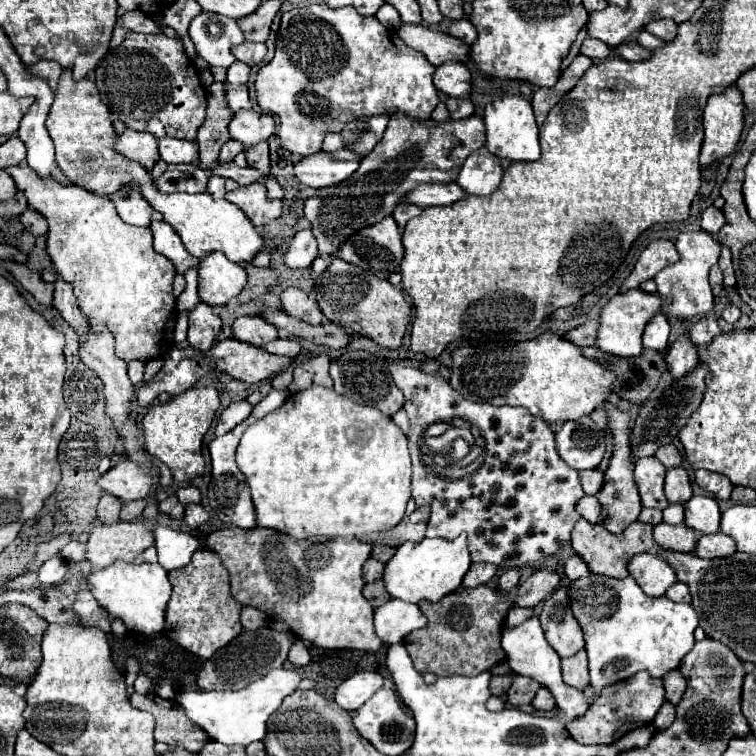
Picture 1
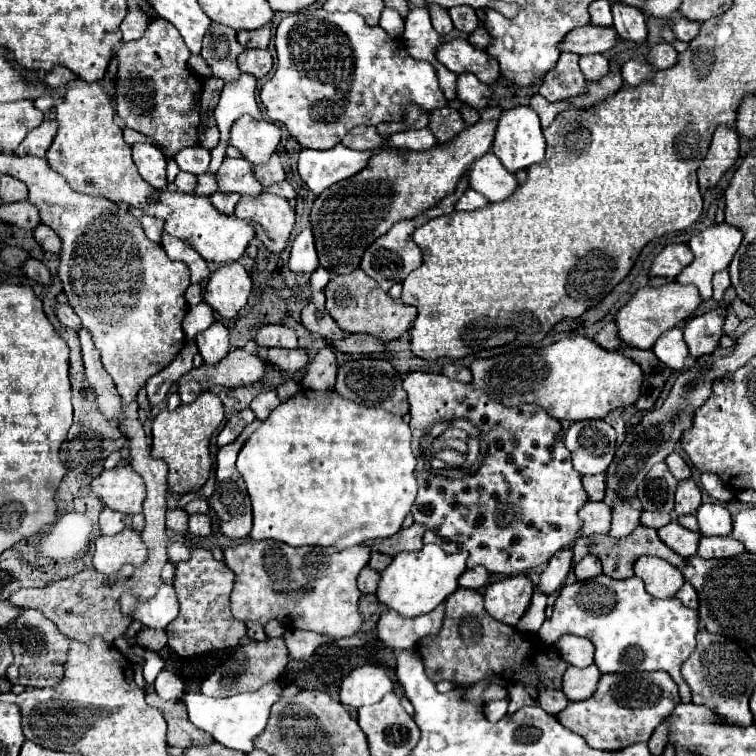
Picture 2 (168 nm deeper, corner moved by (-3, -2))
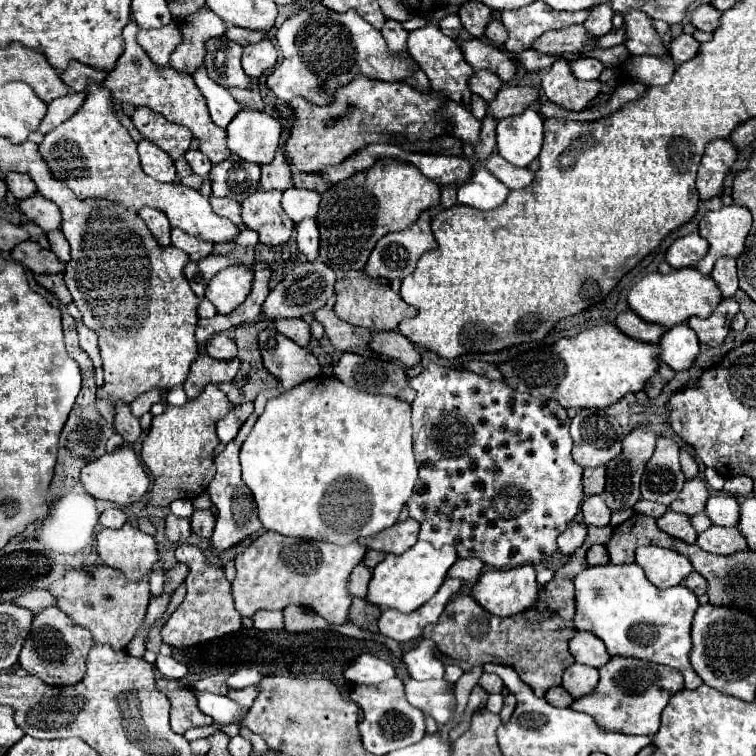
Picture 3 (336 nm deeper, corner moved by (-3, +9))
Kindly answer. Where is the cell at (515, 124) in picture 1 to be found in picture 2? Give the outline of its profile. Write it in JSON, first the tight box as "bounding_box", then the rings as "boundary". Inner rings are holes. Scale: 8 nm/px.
{"bounding_box":[492,105,546,173],"boundary":[[[518,105],[518,107],[502,111],[500,121],[498,121],[498,129],[496,129],[496,137],[492,143],[492,153],[502,161],[502,165],[510,173],[516,173],[518,169],[526,169],[534,163],[540,163],[544,159],[544,149],[546,149],[546,141],[542,135],[540,119],[532,107]]]}

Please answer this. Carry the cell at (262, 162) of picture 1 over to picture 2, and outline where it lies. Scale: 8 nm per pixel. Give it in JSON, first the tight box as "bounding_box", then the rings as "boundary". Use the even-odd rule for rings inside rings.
{"bounding_box":[254,153,286,187],"boundary":[[[276,153],[268,159],[268,163],[260,165],[260,167],[254,165],[254,175],[256,175],[256,179],[258,179],[264,187],[266,187],[266,185],[272,185],[272,183],[278,183],[278,181],[284,181],[284,177],[286,177]]]}

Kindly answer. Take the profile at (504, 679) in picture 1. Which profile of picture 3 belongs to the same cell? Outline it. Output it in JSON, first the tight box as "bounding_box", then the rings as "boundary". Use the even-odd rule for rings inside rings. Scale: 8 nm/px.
{"bounding_box":[478,674,504,694],"boundary":[[[482,674],[478,682],[488,694],[500,694],[504,690],[504,682],[498,674]]]}

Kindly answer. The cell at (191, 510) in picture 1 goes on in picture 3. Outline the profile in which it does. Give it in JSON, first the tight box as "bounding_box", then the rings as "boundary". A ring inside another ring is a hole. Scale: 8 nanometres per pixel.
{"bounding_box":[190,510,214,538],"boundary":[[[194,510],[192,518],[190,518],[190,524],[192,524],[194,534],[198,534],[200,538],[210,538],[212,532],[214,532],[214,514],[212,514],[212,510]]]}

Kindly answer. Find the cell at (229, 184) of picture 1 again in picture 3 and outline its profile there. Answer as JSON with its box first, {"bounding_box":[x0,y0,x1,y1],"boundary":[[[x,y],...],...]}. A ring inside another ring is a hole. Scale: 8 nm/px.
{"bounding_box":[210,196,242,228],"boundary":[[[210,196],[210,204],[214,208],[216,214],[226,216],[230,222],[234,222],[238,228],[242,228],[242,218],[240,218],[240,204],[236,200],[228,200],[228,198],[214,198]]]}

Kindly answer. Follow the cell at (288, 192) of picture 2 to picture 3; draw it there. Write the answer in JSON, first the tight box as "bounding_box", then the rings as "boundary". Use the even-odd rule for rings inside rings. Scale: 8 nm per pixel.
{"bounding_box":[292,174,330,192],"boundary":[[[294,174],[292,180],[296,188],[308,188],[308,190],[316,188],[318,192],[324,192],[330,188],[330,184],[320,174]]]}

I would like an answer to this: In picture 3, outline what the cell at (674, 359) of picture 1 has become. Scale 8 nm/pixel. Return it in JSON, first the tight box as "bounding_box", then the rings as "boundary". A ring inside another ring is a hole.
{"bounding_box":[688,298,738,346],"boundary":[[[724,298],[718,308],[708,318],[696,318],[692,316],[688,320],[688,326],[696,332],[698,340],[708,346],[720,346],[724,338],[730,332],[730,324],[734,316],[738,314],[738,302],[734,298]]]}

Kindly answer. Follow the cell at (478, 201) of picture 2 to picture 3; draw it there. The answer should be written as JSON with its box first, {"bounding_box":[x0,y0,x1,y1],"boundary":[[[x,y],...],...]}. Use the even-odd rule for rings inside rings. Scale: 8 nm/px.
{"bounding_box":[458,170,508,210],"boundary":[[[476,170],[474,180],[458,188],[458,204],[472,206],[476,210],[494,210],[506,202],[508,194],[508,186],[496,180],[492,172]]]}

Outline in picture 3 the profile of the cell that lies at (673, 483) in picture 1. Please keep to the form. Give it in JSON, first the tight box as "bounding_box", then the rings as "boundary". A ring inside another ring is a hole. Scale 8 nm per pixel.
{"bounding_box":[670,478,710,518],"boundary":[[[692,478],[692,480],[686,480],[680,496],[670,504],[670,510],[692,518],[698,512],[704,512],[708,498],[710,498],[710,492],[706,488],[706,482],[702,478]]]}

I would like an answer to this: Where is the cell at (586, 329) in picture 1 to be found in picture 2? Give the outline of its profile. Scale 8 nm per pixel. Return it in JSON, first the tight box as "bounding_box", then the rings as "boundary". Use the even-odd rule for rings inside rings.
{"bounding_box":[592,323,624,349],"boundary":[[[606,323],[594,337],[592,337],[594,343],[598,343],[600,347],[604,349],[620,349],[624,347],[616,335],[616,323]]]}

